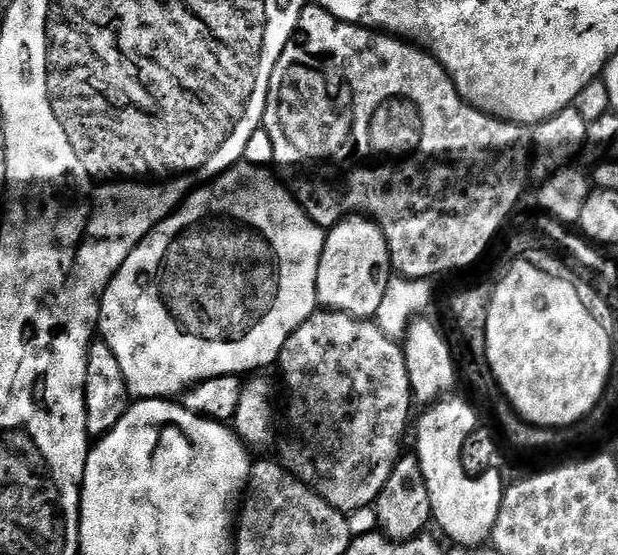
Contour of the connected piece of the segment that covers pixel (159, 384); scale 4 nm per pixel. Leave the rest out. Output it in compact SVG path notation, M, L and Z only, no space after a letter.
M244 168L233 169L230 173L223 174L210 193L187 202L181 210L177 209L169 213L164 220L158 221L134 247L103 294L103 300L100 302L99 333L119 361L126 387L134 398L169 399L174 396L172 393L181 395L190 387L209 381L213 377L232 377L242 375L241 373L252 374L254 371L261 371L264 365L269 365L272 361L274 364L280 358L285 340L318 308L317 272L321 256L324 254L326 230L309 218L308 213L297 204L296 197L286 186L284 189L281 185L273 185L264 168Z

